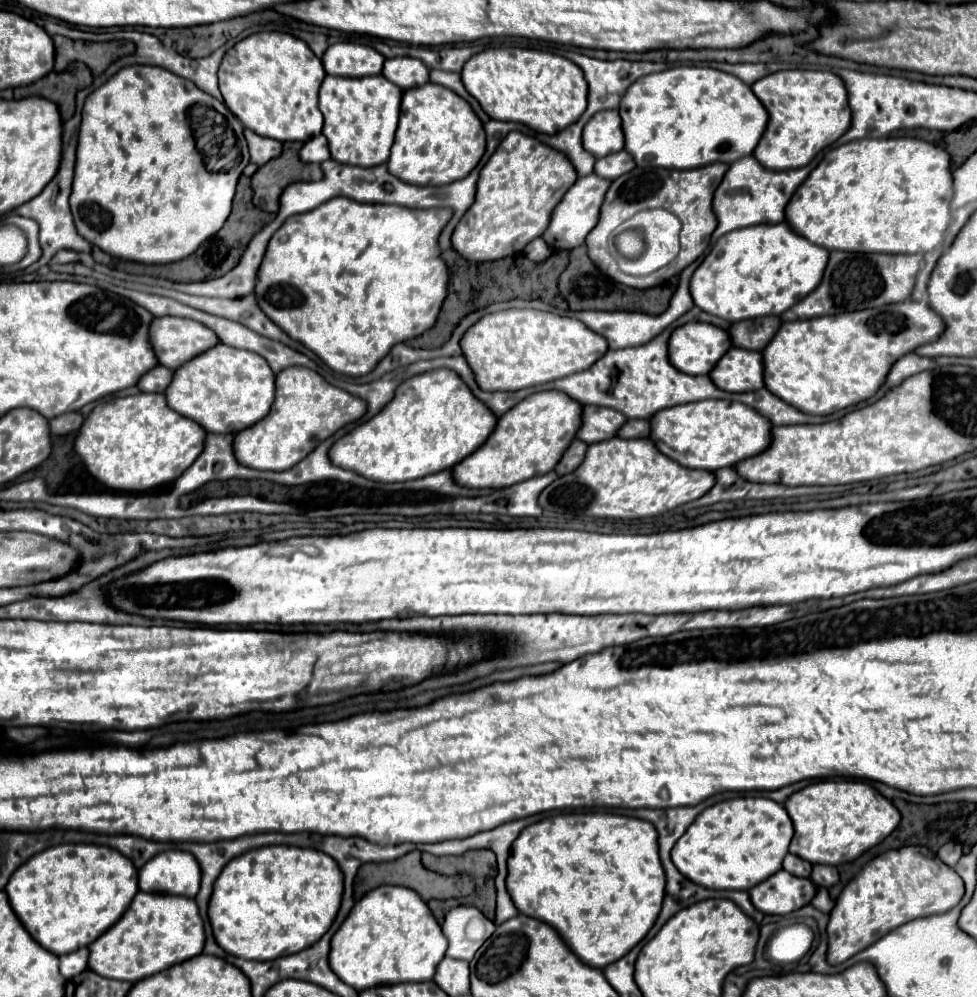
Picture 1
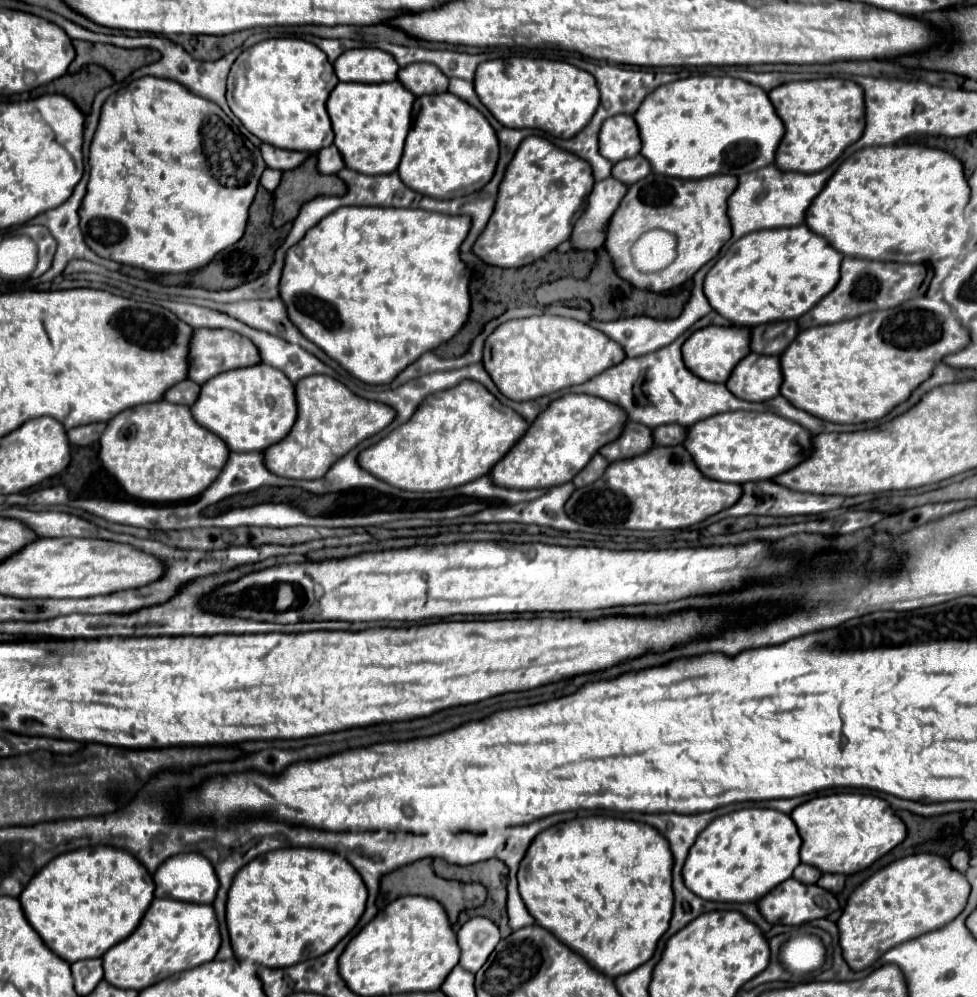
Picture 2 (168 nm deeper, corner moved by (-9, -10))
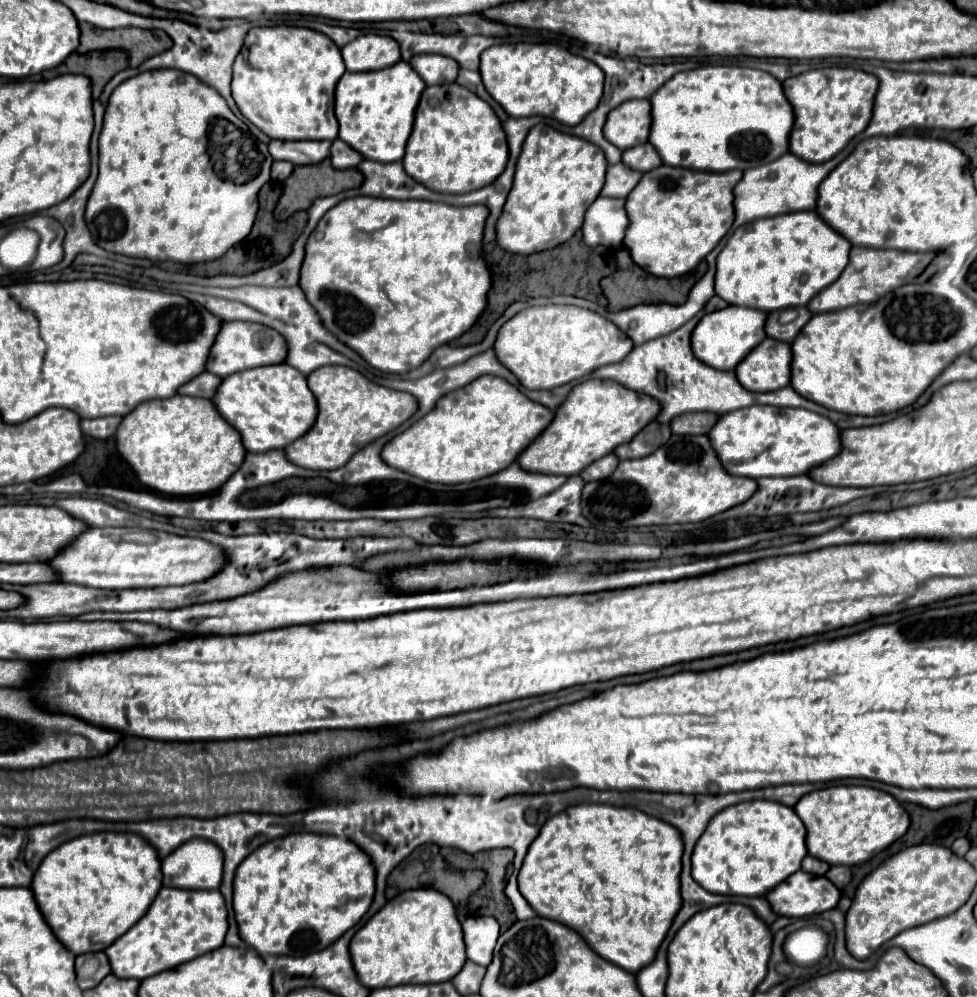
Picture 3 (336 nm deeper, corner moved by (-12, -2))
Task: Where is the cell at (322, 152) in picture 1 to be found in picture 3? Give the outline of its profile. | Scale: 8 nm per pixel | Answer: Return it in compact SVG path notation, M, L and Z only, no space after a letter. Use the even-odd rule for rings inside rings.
M336 138L332 142L332 148L330 148L330 160L332 160L332 166L338 168L338 170L346 170L346 168L356 168L364 156L360 156L360 152L356 152L354 148L350 148L348 144L344 144L340 138Z

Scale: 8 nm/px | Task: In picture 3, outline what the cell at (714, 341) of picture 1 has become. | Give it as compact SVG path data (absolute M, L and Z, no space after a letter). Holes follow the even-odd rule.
M726 306L722 310L706 314L694 328L694 354L700 362L718 368L718 370L734 370L736 364L766 338L764 324L768 312L744 308L744 306Z

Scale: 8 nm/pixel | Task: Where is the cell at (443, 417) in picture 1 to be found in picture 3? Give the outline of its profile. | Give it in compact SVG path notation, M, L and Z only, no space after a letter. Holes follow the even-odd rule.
M480 376L468 386L458 388L448 396L444 396L430 414L420 418L402 434L394 436L384 446L382 460L392 468L398 468L412 476L420 476L422 480L428 482L440 482L440 484L474 482L492 476L504 470L508 464L516 462L520 452L524 452L532 444L532 440L536 440L536 436L542 434L542 430L552 422L552 418L554 418L554 410L542 406L540 402L532 402L528 396L524 396L516 386L512 386L504 378Z

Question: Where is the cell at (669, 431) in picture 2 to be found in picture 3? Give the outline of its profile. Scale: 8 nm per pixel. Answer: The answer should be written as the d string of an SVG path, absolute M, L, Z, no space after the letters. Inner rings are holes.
M690 412L672 422L674 434L708 434L720 416L714 412Z

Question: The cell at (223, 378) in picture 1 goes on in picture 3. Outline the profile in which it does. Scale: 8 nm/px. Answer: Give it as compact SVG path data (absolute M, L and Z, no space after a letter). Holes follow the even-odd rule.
M288 364L262 366L226 376L212 402L224 420L242 434L248 452L284 450L288 444L304 436L318 416L316 398L308 388L306 376Z

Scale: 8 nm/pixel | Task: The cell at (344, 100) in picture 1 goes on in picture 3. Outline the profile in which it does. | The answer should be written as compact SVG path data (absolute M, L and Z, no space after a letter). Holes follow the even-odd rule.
M404 60L382 70L360 74L344 72L336 86L336 118L340 124L340 140L344 140L368 160L402 160L406 140L412 132L414 112L424 88L424 80L410 66L410 62Z

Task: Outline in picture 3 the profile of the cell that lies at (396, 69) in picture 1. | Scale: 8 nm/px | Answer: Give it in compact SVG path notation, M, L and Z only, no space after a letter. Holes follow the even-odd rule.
M420 54L412 56L410 64L416 68L416 72L422 76L422 80L432 86L432 84L446 84L454 82L458 76L460 66L456 60L440 54Z

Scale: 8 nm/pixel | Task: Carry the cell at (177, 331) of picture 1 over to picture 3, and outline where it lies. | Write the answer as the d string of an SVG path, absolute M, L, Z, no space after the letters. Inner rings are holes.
M224 322L222 330L216 336L216 342L210 350L206 370L220 376L220 378L226 378L226 376L236 374L240 370L280 364L286 360L286 356L288 356L286 340L274 328L268 328L264 324L256 324L256 322Z

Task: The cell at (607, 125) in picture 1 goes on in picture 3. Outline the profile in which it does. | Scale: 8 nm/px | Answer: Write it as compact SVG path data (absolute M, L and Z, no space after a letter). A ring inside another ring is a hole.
M630 100L608 114L604 136L620 150L646 144L650 134L650 100Z

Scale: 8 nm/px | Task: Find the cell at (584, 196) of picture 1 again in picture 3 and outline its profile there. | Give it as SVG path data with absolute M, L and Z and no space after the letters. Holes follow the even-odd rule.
M614 164L614 166L608 166L608 172L606 172L606 182L604 182L604 188L602 188L602 196L612 196L612 198L624 198L632 192L632 188L640 182L642 174L628 168L626 164Z

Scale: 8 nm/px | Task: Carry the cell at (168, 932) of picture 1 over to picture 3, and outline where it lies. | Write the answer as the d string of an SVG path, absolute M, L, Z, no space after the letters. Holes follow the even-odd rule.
M162 888L148 912L106 950L106 956L110 958L112 974L144 980L220 948L226 930L226 904L220 890L184 892L182 888Z

